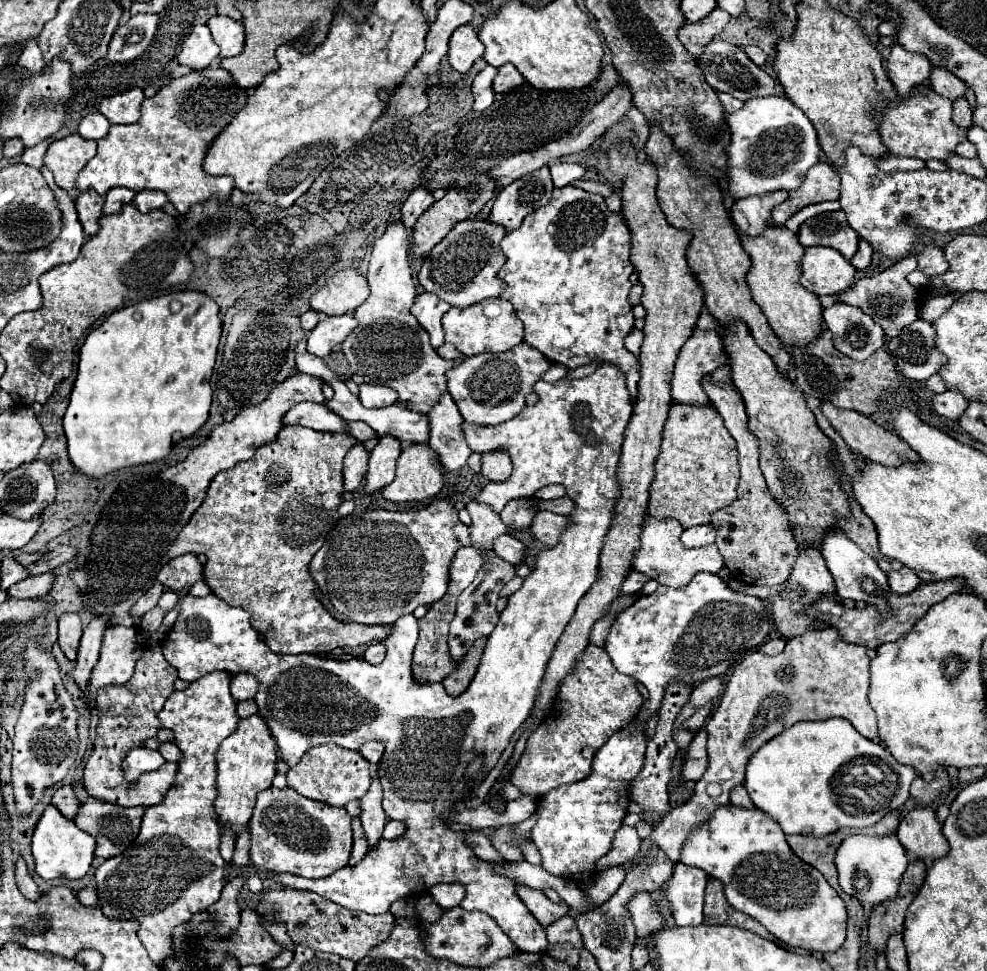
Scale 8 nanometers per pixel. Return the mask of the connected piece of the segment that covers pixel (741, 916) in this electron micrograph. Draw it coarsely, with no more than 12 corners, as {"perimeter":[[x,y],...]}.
{"perimeter":[[709,879],[703,923],[759,927],[753,917],[727,905],[723,885]]}

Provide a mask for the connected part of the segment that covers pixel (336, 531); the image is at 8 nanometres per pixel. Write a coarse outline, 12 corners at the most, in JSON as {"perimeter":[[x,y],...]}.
{"perimeter":[[447,499],[341,517],[309,563],[365,625],[447,593],[471,545]]}

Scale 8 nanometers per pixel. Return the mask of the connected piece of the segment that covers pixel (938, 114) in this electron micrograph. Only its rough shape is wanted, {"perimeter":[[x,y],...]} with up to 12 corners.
{"perimeter":[[911,89],[881,115],[891,155],[945,161],[965,141],[949,99]]}

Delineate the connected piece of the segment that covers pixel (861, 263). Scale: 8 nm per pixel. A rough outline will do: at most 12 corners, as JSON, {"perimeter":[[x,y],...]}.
{"perimeter":[[861,241],[857,255],[851,259],[857,271],[871,265],[873,249]]}

